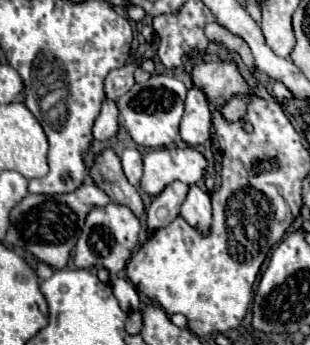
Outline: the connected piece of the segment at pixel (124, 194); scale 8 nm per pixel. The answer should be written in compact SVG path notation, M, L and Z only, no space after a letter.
M104 148L96 158L94 164L88 170L88 176L92 178L92 182L108 194L110 202L114 204L122 204L128 206L136 216L140 216L144 212L144 204L142 198L136 190L136 186L132 186L124 172L122 172L122 164L120 158L116 156L116 152L112 148Z

